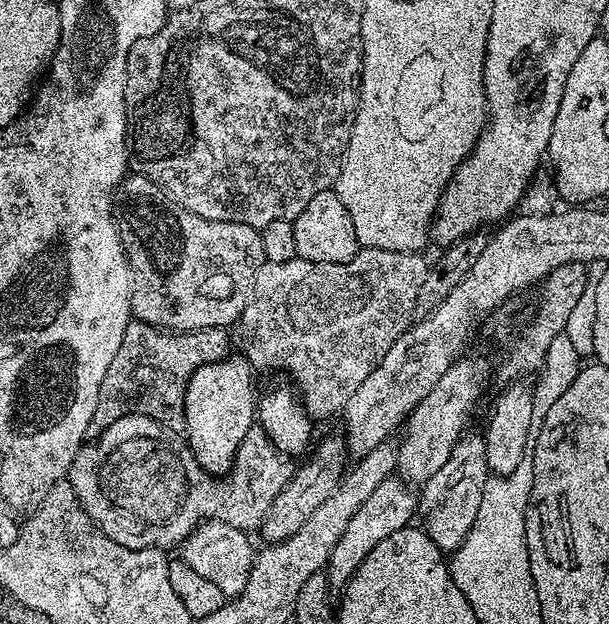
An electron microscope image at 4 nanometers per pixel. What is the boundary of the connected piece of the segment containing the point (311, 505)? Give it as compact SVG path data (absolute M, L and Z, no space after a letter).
M328 436L320 445L318 444L315 445L317 448L312 460L306 461L297 472L295 469L289 475L286 486L282 486L282 494L278 494L278 498L274 498L274 502L271 503L270 510L266 510L266 518L262 518L258 529L258 535L264 539L265 545L277 544L290 538L290 534L296 533L305 524L306 518L310 518L310 514L314 514L314 510L318 510L318 506L322 506L322 502L326 502L326 498L334 494L334 490L344 479L346 475L345 437Z

